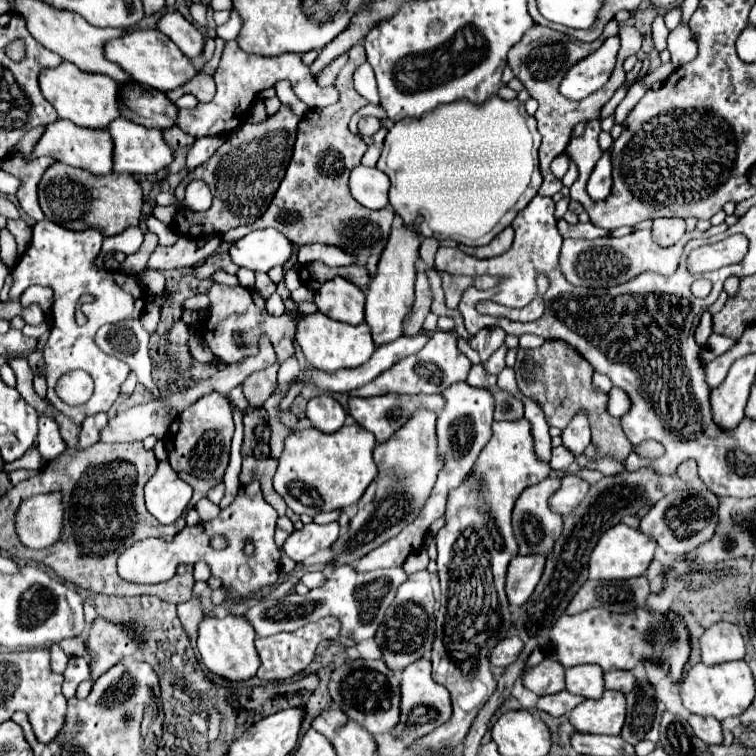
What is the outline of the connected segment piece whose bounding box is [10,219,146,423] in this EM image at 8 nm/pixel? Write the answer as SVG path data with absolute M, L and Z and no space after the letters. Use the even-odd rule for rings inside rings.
M40 221L34 225L34 237L26 249L26 253L20 257L18 265L12 269L12 287L10 287L10 299L18 301L22 291L30 285L48 285L54 289L54 305L52 305L52 319L54 325L50 329L50 337L44 345L44 361L46 361L46 380L48 385L47 399L54 406L58 407L64 415L74 419L76 423L82 423L88 415L108 411L116 397L120 395L120 385L126 381L130 367L120 361L112 359L100 347L96 345L94 337L96 331L106 323L118 323L120 319L128 317L140 317L142 309L146 305L144 291L140 287L138 277L124 275L120 271L106 271L96 269L94 259L101 250L104 237L98 229L86 229L86 231L70 231L60 225L54 225L52 221ZM90 293L96 299L96 311L92 311L92 317L86 325L76 325L74 321L74 309L78 299ZM74 369L86 369L86 373L94 379L94 395L78 405L70 407L66 405L55 391L58 379L64 373L70 373Z

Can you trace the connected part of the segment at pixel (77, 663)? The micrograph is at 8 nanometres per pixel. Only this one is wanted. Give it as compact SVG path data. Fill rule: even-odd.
M70 657L68 667L66 667L66 671L64 671L63 675L63 695L66 699L72 699L76 687L78 687L84 679L88 679L88 661L86 661L84 657Z

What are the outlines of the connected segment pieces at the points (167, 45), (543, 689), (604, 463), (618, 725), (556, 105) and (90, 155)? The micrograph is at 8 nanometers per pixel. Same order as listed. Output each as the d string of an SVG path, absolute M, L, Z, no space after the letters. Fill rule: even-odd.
M128 29L124 33L124 37L118 37L116 41L108 41L108 45L104 45L104 57L108 57L108 61L120 65L132 77L132 81L136 81L140 85L160 89L160 91L170 91L170 89L176 89L176 87L184 85L198 71L204 71L208 75L212 75L216 71L225 41L215 39L215 43L214 57L208 63L204 63L202 69L196 69L192 63L182 63L182 61L190 61L190 59L184 57L182 51L158 29Z
M546 657L540 665L524 669L522 685L536 695L558 693L564 689L564 667L556 659Z
M606 457L596 462L589 462L587 468L597 470L605 476L616 475L624 470L624 466L621 462L610 457Z
M604 691L600 699L586 699L570 713L570 723L582 733L620 735L626 719L626 697L616 691Z
M612 19L604 27L604 31L608 29L608 37L619 35L620 37L620 49L617 54L616 69L612 71L612 81L608 81L608 85L604 85L604 89L600 89L600 93L594 93L592 97L586 97L584 101L570 101L566 97L562 97L558 93L558 85L560 85L560 79L564 77L566 69L564 69L564 47L580 47L580 41L572 41L568 35L564 33L558 33L550 27L542 27L542 25L532 25L520 43L516 43L510 53L508 53L508 65L520 65L518 69L518 79L524 83L526 91L530 93L530 97L534 97L538 101L538 111L536 111L536 121L538 121L538 131L542 135L542 145L540 145L540 171L542 171L542 177L544 177L544 183L540 187L540 195L548 195L552 197L554 193L558 193L562 189L562 181L556 179L550 171L550 163L554 157L562 155L568 141L570 141L570 135L572 135L572 129L578 121L592 121L596 117L600 117L600 109L602 105L622 87L624 83L624 69L622 69L622 63L626 61L626 57L630 55L636 55L640 51L640 43L642 43L642 35L630 27L630 25L622 25L618 27L618 22Z
M58 119L56 123L44 127L44 133L36 143L30 159L42 155L54 157L56 161L62 161L70 167L86 169L90 173L98 173L98 175L112 173L112 139L108 129L80 129L80 125L72 125L72 121Z

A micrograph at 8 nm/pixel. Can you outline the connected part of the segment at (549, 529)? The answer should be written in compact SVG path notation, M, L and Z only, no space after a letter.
M550 475L542 483L538 483L534 487L528 487L518 497L514 513L512 513L512 527L514 527L514 535L516 535L516 541L518 541L518 553L520 555L544 555L544 557L548 557L548 553L552 553L554 543L562 533L562 517L550 511L548 497L558 487L560 487L560 479L556 475Z

